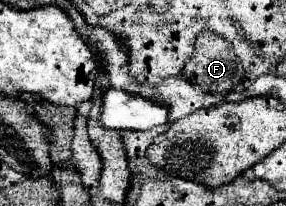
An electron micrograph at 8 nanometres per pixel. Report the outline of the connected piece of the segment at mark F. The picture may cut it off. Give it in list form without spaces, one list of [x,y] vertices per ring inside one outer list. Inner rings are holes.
[[[204,30],[196,40],[194,58],[190,58],[190,62],[184,66],[184,76],[188,78],[188,82],[192,82],[194,86],[202,88],[208,94],[226,96],[244,80],[244,68],[228,40],[220,38],[218,34],[210,32],[210,30]]]

